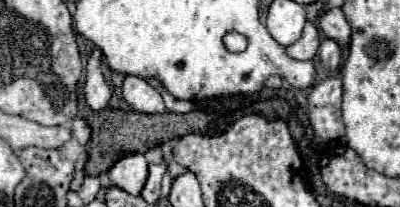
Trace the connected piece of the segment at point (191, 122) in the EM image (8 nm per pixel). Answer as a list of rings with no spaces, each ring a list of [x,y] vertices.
[[[83,80],[79,82],[79,116],[85,118],[91,126],[93,126],[93,134],[91,134],[91,154],[89,154],[89,162],[93,162],[93,172],[97,174],[105,174],[109,172],[109,168],[121,160],[127,154],[135,154],[135,152],[147,152],[151,148],[161,146],[163,142],[169,142],[173,138],[181,138],[185,134],[201,134],[203,132],[203,116],[205,116],[205,126],[209,130],[213,130],[217,124],[217,116],[215,114],[207,114],[207,112],[189,112],[189,114],[139,114],[139,112],[125,112],[125,110],[115,110],[115,108],[105,108],[101,112],[93,112],[85,100],[83,100]]]

